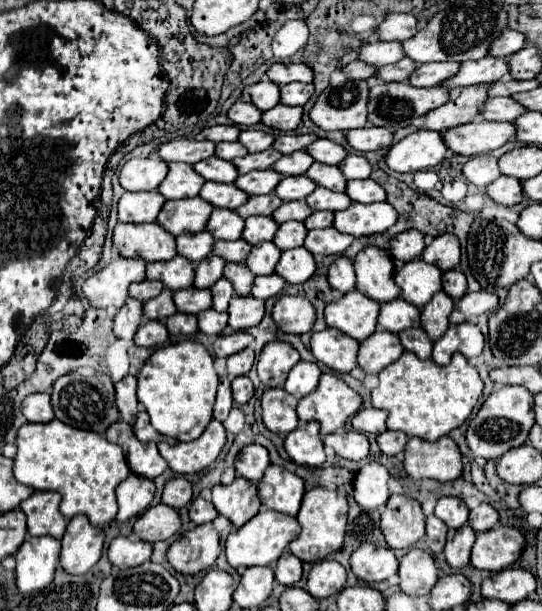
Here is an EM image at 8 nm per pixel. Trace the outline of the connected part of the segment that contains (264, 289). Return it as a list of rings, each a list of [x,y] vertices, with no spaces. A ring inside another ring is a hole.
[[[270,274],[270,276],[256,276],[254,284],[252,284],[252,296],[254,298],[262,298],[268,300],[270,296],[276,296],[282,292],[284,288],[284,278],[280,278],[278,274]]]

